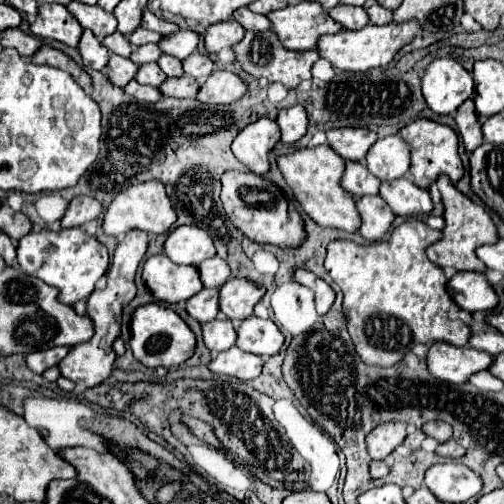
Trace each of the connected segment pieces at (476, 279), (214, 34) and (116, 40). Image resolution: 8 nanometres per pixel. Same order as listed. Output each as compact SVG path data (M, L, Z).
M465 271L455 273L447 283L447 293L465 311L491 311L497 305L497 293L487 283L485 273Z
M229 19L225 23L215 23L207 29L205 47L209 53L217 53L223 47L231 47L231 45L239 43L243 35L245 35L245 29L235 19Z
M115 31L115 33L109 35L109 37L105 37L105 39L103 39L103 45L105 45L111 53L117 53L117 55L121 55L121 57L129 57L131 51L133 51L133 47L129 45L127 37L123 37L119 31Z

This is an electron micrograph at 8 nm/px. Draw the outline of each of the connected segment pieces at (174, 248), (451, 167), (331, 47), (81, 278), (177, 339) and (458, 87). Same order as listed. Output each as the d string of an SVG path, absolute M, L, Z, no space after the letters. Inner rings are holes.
M183 225L173 229L163 245L163 253L177 265L199 265L201 261L215 255L215 245L203 229Z
M417 119L409 125L405 125L403 129L399 129L399 135L411 147L409 177L417 187L427 189L441 173L445 173L453 183L463 177L463 165L461 165L461 159L457 155L457 133L451 127L429 121L429 119Z
M405 21L405 23L387 23L387 25L367 25L359 31L351 31L351 29L341 29L337 35L323 35L319 39L317 51L321 57L325 57L327 61L331 61L331 65L335 65L337 69L343 71L367 71L373 67L383 67L387 65L395 53L409 43L411 39L415 39L421 33L421 25L417 25L417 21Z
M79 227L59 231L43 229L31 231L21 237L21 243L17 247L17 263L23 273L37 277L51 287L57 287L57 297L61 303L75 305L79 299L87 299L93 293L95 283L109 267L109 255L103 243L99 243L95 237L87 235Z
M147 303L133 311L131 317L131 341L129 347L133 357L145 367L177 367L185 363L195 351L195 335L187 323L171 309L159 303Z
M433 59L421 77L421 91L433 113L451 115L473 95L473 79L459 61Z

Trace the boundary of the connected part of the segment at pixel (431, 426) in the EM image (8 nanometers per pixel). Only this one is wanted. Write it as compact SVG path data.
M429 421L429 423L425 423L423 427L421 427L429 437L433 437L433 439L437 439L439 443L443 443L443 441L447 441L449 437L451 437L451 427L447 425L447 423L443 423L443 421Z

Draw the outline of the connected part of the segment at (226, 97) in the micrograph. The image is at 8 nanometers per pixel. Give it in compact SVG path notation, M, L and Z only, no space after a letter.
M215 69L215 73L211 73L211 77L201 85L197 99L201 103L229 105L239 101L245 93L247 93L247 83L239 75Z

